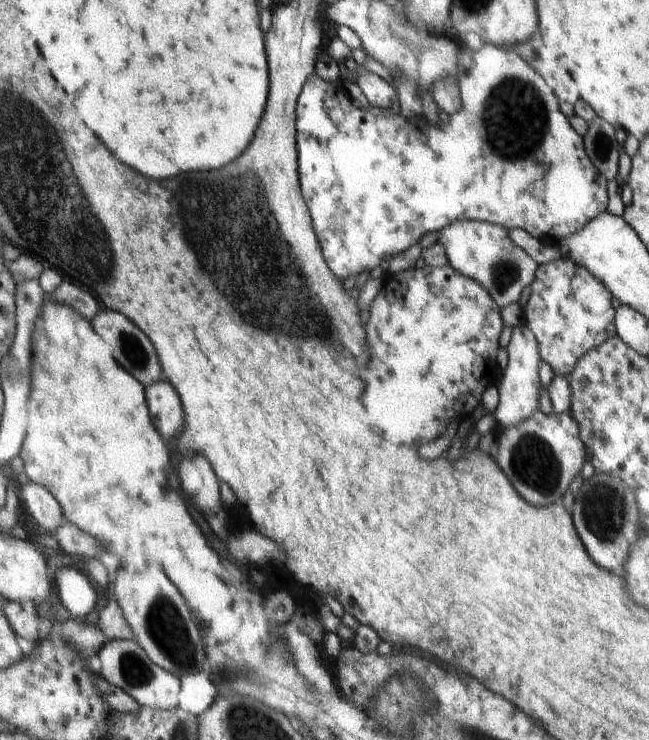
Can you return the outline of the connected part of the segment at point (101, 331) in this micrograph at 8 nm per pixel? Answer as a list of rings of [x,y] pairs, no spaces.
[[[98,310],[98,314],[92,318],[91,322],[98,338],[104,340],[112,348],[114,360],[124,370],[127,370],[128,374],[139,380],[143,387],[150,386],[154,380],[160,378],[160,364],[158,364],[154,346],[144,336],[144,332],[140,332],[128,318],[124,318],[118,312],[112,312],[112,310]]]

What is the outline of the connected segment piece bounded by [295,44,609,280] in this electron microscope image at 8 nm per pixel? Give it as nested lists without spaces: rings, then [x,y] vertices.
[[[486,44],[486,46],[482,46],[480,50],[472,50],[467,46],[462,45],[462,54],[460,54],[460,80],[459,82],[459,95],[461,98],[461,107],[456,114],[452,114],[450,116],[450,120],[448,123],[441,122],[440,124],[420,124],[418,126],[418,122],[416,120],[408,120],[404,119],[400,115],[397,116],[388,116],[388,115],[378,115],[372,114],[370,109],[365,108],[356,108],[356,106],[352,105],[352,102],[348,99],[348,92],[344,90],[342,87],[342,82],[326,82],[326,80],[322,80],[320,76],[317,76],[316,73],[310,74],[308,76],[308,80],[304,82],[304,86],[302,87],[300,96],[297,100],[296,106],[296,144],[297,144],[297,153],[298,153],[298,174],[300,177],[300,188],[303,196],[303,201],[306,203],[308,207],[308,212],[310,213],[310,218],[312,219],[312,230],[314,230],[314,234],[316,234],[316,238],[318,238],[318,244],[320,244],[320,250],[322,250],[322,256],[324,256],[324,262],[326,266],[332,270],[332,274],[340,274],[340,278],[344,280],[344,278],[348,278],[348,276],[352,276],[352,274],[360,274],[360,272],[364,272],[366,270],[366,274],[370,272],[370,270],[374,270],[374,268],[378,267],[378,264],[384,260],[384,258],[388,259],[390,256],[396,256],[400,254],[400,252],[404,252],[404,250],[408,249],[410,246],[416,244],[416,242],[420,241],[420,238],[424,236],[426,233],[430,232],[438,232],[440,228],[444,228],[444,226],[448,226],[450,222],[454,222],[454,220],[460,220],[460,218],[466,218],[467,220],[478,220],[478,222],[488,222],[488,224],[496,224],[496,226],[504,226],[506,230],[510,230],[511,228],[520,228],[520,230],[526,229],[528,234],[532,234],[534,238],[537,239],[545,239],[547,241],[551,241],[556,243],[556,240],[560,238],[566,238],[570,236],[570,234],[574,234],[576,230],[580,230],[582,226],[586,226],[586,222],[590,222],[592,218],[596,218],[598,214],[602,214],[602,212],[607,211],[608,204],[608,192],[606,191],[606,182],[607,178],[604,178],[598,170],[596,170],[596,166],[590,162],[590,158],[586,156],[586,151],[584,150],[584,139],[579,134],[576,134],[576,131],[570,126],[568,122],[567,116],[565,116],[560,111],[560,106],[558,106],[559,102],[556,98],[552,89],[547,85],[547,82],[536,72],[531,66],[528,66],[528,63],[518,56],[517,52],[514,52],[511,48],[505,47],[497,47],[494,44]]]

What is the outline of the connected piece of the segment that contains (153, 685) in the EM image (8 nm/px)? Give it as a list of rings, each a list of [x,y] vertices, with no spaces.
[[[108,640],[99,650],[100,673],[106,682],[114,682],[140,706],[151,709],[172,710],[178,707],[180,680],[154,664],[136,640]]]

